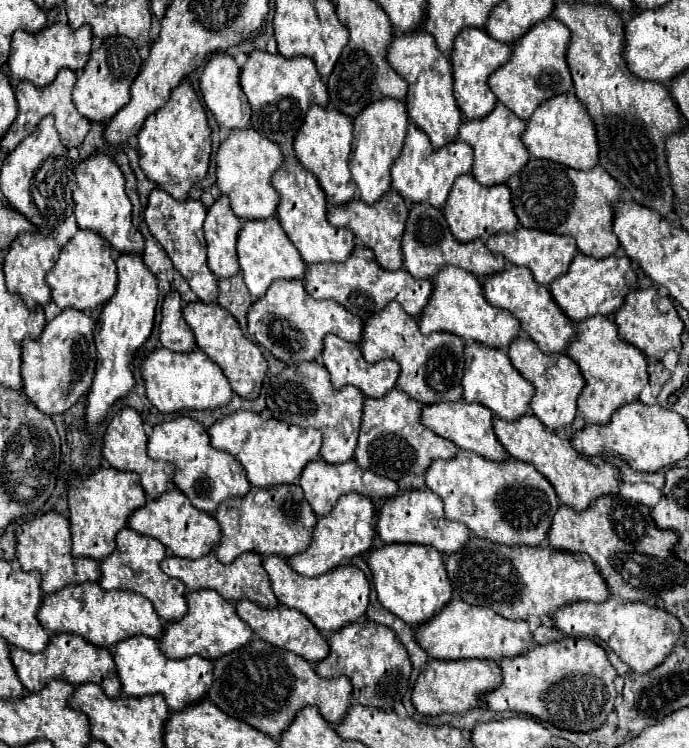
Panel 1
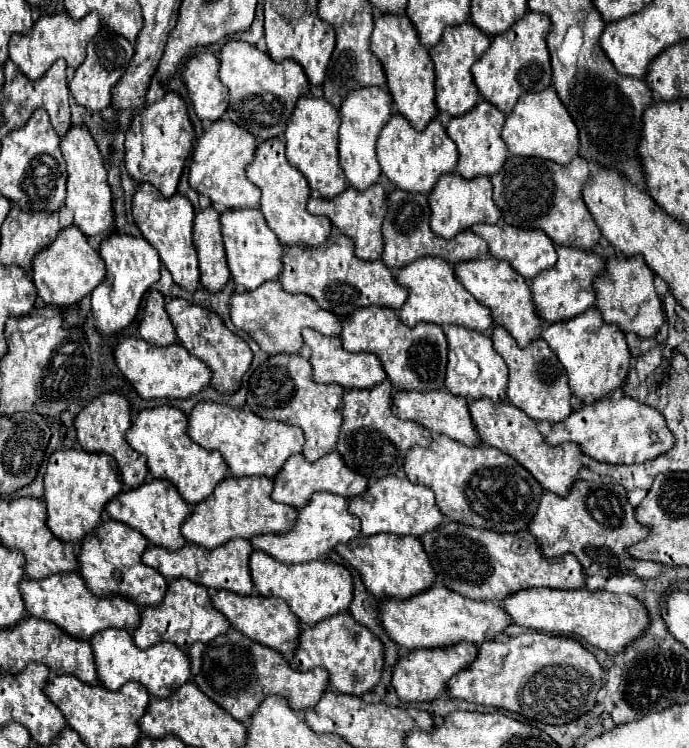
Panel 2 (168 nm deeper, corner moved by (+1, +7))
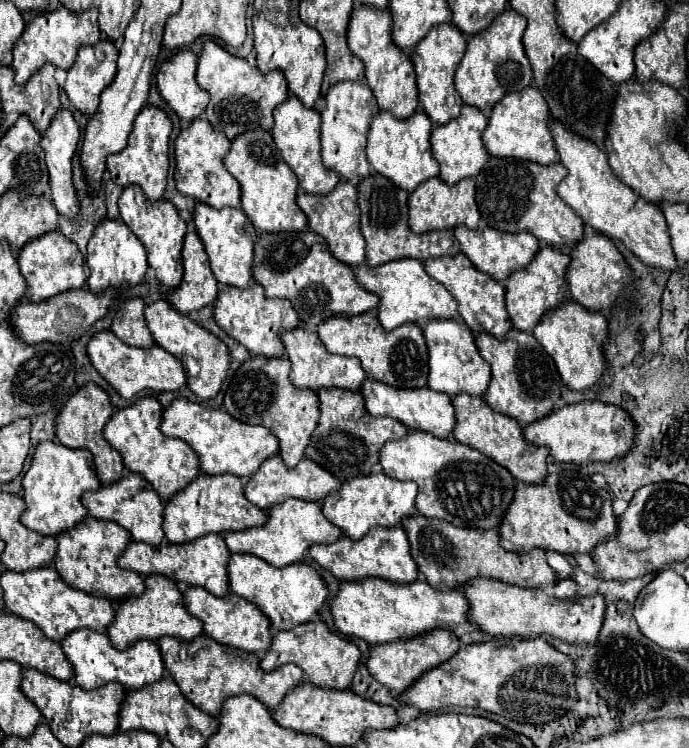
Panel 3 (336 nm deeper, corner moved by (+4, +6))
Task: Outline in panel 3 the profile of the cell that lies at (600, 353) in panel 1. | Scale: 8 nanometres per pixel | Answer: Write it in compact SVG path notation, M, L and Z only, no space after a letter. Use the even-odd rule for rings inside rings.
M566 300L564 306L548 310L534 328L534 338L552 356L562 376L562 382L570 390L578 390L578 392L590 388L594 382L602 378L606 370L606 362L602 358L602 344L606 342L606 336L608 336L606 318L600 312L588 310L586 306L574 300Z

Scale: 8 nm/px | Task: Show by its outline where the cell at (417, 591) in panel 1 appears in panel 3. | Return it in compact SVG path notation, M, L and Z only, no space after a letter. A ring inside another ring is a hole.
M376 526L370 528L360 540L350 540L342 536L334 544L314 544L308 552L322 568L330 570L340 580L362 580L368 576L378 576L396 584L408 584L418 578L418 570L410 556L408 538L400 526Z

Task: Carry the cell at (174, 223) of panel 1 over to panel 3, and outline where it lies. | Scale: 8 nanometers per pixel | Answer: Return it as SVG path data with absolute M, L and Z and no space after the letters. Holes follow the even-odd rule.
M130 184L124 188L120 200L120 218L126 222L126 226L138 236L138 240L144 244L148 252L148 266L154 270L158 282L164 288L176 288L182 278L182 262L180 262L180 250L182 250L182 240L186 234L186 222L178 216L178 210L174 208L172 202L168 200L148 200L140 186Z

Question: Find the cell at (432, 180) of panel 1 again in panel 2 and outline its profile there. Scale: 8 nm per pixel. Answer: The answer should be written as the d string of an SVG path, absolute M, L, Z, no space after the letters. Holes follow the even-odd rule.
M395 113L389 123L383 127L379 141L377 141L377 159L381 163L383 175L387 179L403 189L403 191L417 191L429 195L433 185L439 181L441 175L451 173L457 169L457 145L447 135L441 121L433 121L431 127L425 131L415 131L409 121L405 121L399 113Z

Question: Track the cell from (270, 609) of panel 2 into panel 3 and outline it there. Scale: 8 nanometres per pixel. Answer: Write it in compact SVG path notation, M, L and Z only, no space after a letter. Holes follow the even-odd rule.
M200 586L182 588L182 594L184 594L186 610L204 624L204 634L208 638L212 638L216 642L222 642L226 646L234 646L234 648L252 652L256 656L262 656L270 648L270 644L272 644L270 624L266 622L260 608L252 606L252 602L242 600L232 592L228 592L222 598L216 598L216 596L208 594L206 590L200 590Z

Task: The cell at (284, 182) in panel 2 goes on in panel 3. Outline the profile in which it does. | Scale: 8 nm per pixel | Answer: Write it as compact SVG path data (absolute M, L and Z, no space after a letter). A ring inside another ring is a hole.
M252 130L238 134L230 142L230 150L224 156L226 170L240 182L242 198L240 208L250 218L250 222L260 232L272 232L272 230L304 230L308 226L308 220L304 218L304 212L296 206L296 178L286 162L282 162L280 152L276 150L276 144L266 130Z

